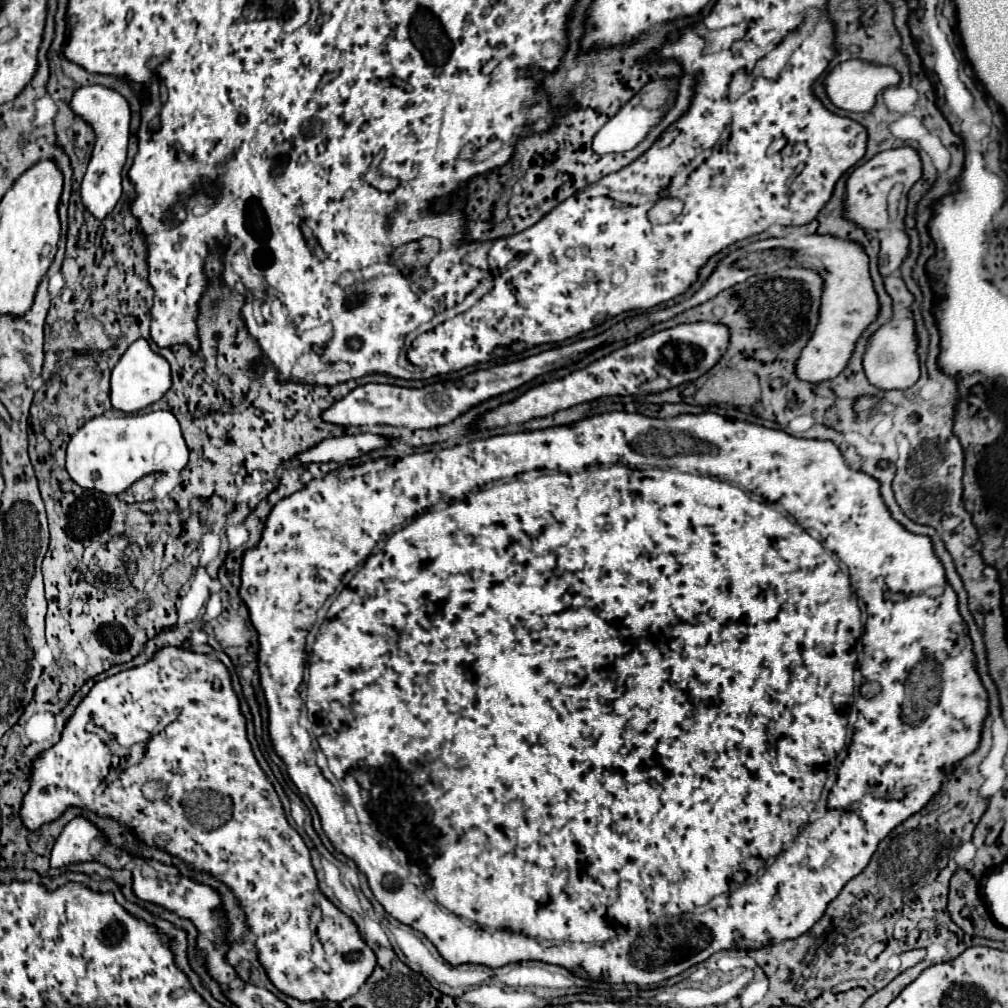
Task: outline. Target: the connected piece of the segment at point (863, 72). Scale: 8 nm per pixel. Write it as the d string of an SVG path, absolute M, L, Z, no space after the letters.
M847 60L835 66L833 72L827 76L825 90L837 108L843 108L849 112L867 112L875 106L879 92L883 92L889 86L897 86L899 82L901 78L891 78L889 66L875 66L861 60Z

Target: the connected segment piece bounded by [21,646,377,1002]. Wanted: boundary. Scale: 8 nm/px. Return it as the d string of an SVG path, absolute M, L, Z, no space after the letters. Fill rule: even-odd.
M167 646L167 648L163 648L163 650L159 650L159 652L157 652L157 654L155 654L155 656L153 656L153 660L149 660L149 662L147 662L147 664L143 664L143 666L137 666L137 668L131 668L131 670L125 670L125 672L119 672L119 674L115 674L115 676L109 676L109 678L105 678L105 680L99 680L99 682L95 682L95 686L93 686L93 688L91 688L91 692L89 692L89 694L87 694L87 696L85 696L85 698L83 698L83 702L81 702L81 704L79 704L79 706L77 706L77 710L75 710L75 714L73 714L73 716L71 716L71 718L69 718L69 722L67 722L67 726L65 726L65 730L63 730L63 736L61 736L61 740L59 740L59 742L57 742L57 744L55 744L55 746L53 746L53 748L49 748L49 750L45 750L45 752L43 752L43 754L41 754L41 756L39 756L39 758L37 758L37 760L35 760L35 762L33 762L33 772L31 772L31 788L29 788L29 792L27 792L27 794L25 794L25 798L23 798L23 806L21 806L21 818L23 818L23 824L25 824L25 826L27 826L27 828L29 828L29 830L37 830L37 828L39 828L39 826L41 826L41 824L45 824L45 822L51 822L51 820L55 820L55 818L59 818L59 816L61 816L61 814L63 814L63 812L65 812L65 808L67 808L67 806L79 806L79 808L89 808L89 810L93 810L93 812L97 812L97 814L99 814L99 816L111 816L111 818L115 818L115 820L119 820L119 822L123 822L123 824L125 824L125 826L129 826L129 828L131 828L131 830L133 830L133 832L135 832L135 834L137 834L137 836L139 836L139 838L141 838L141 840L143 840L143 842L147 842L147 844L149 844L149 846L157 846L157 848L161 848L161 846L163 846L163 848L165 848L165 850L167 850L167 852L169 852L169 854L173 854L173 856L179 856L179 858L181 858L181 860L185 860L185 862L187 862L187 864L191 864L191 866L195 866L195 868L199 868L199 870L207 870L207 872L211 872L211 874L213 874L213 876L215 876L215 878L219 878L219 880L221 880L221 882L225 882L225 884L227 884L227 886L229 886L229 888L231 888L231 890L233 890L233 892L235 892L235 896L237 896L237 898L239 898L239 902L241 902L241 906L243 906L243 910L245 910L245 914L247 914L247 924L249 924L249 928L251 928L251 932L253 932L253 934L255 934L255 946L257 946L257 950L259 950L259 962L261 962L261 964L263 964L263 966L265 966L265 970L267 970L267 976L269 976L269 980L271 980L271 982L273 982L273 984L275 984L275 986L277 986L277 988L279 988L279 990L281 990L281 992L285 992L285 994L289 994L289 996L293 996L293 998L297 998L297 1000L331 1000L331 1002L343 1002L343 1000L345 1000L345 998L349 998L349 996L353 996L353 994L355 994L355 992L357 992L357 990L359 990L359 988L361 988L361 986L363 986L363 984L365 984L365 980L367 980L367 978L369 978L369 976L371 976L371 972L373 972L373 968L375 968L375 966L377 966L377 956L375 956L375 952L373 952L373 950L371 950L371 948L369 948L369 946L367 946L367 944L365 944L365 940L363 940L363 938L361 938L361 934L359 934L359 930L357 930L357 924L355 924L355 922L353 922L353 920L351 920L351 918L349 918L349 916L347 916L347 914L343 914L343 912L341 912L341 910L339 910L339 908L337 908L337 906L335 906L335 904L333 904L333 902L331 902L331 900L329 900L329 898L325 898L325 894L323 894L323 892L321 892L321 890L319 890L319 884L317 884L317 878L315 878L315 870L313 870L313 866L311 866L311 858L309 858L309 848L307 848L307 846L305 846L305 842L303 842L303 838L301 838L301 836L299 836L299 834L297 834L297 830L293 830L293 828L291 828L291 826L289 826L289 822L287 822L287 818L285 818L285 812L283 812L283 806L281 806L281 800L279 800L279 796L277 796L277 792L275 792L275 788L273 788L273 784L271 784L271 782L269 782L269 780L267 780L267 776L265 776L265 772L263 772L263 770L261 770L261 766L259 766L259 764L257 764L257 760L255 760L255 754L253 754L253 750L251 750L251 744L249 744L249 740L247 740L247 730L245 730L245 716L243 716L243 712L241 712L241 706L239 706L239 698L237 698L237 694L235 694L235 690L233 690L233 686L231 686L231 676L229 676L229 672L227 672L227 668L225 668L225 666L223 666L223 662L219 662L219 660L213 660L213 662L211 662L211 660L209 660L209 658L207 658L207 656L205 656L205 654L197 654L197 652L191 652L191 650L181 650L181 648L173 648L173 646ZM93 724L95 724L95 726L99 726L99 728L105 728L105 730L107 730L107 732L109 732L109 734L111 734L111 736L113 736L113 738L115 738L115 740L117 740L117 742L119 742L119 744L121 744L121 746L131 746L131 744L137 744L137 742L143 742L143 740L147 740L147 752L145 752L145 758L143 758L143 762L141 762L141 764L139 764L139 766L133 766L133 768L125 768L125 770L121 770L121 768L123 768L123 762L121 762L121 760L123 760L123 758L119 758L119 762L111 762L111 758L115 758L115 756L113 756L113 752L111 752L111 750L109 750L109 748L107 748L107 756L105 756L105 758L103 758L103 754L101 754L101 752L103 752L103 750L95 750L95 754L93 754ZM111 770L121 770L121 772L119 772L119 776L117 776L117 778L109 778L109 774L111 774ZM147 780L163 780L163 782L165 782L165 784L167 784L167 798L165 798L165 802L163 802L163 800L155 800L155 802L149 802L149 800L145 800L145 798L143 798L143 794L141 794L141 786L143 786L143 784L145 784L145 782L147 782ZM315 934L317 934L317 938L319 938L319 944L321 944L321 948L315 948Z

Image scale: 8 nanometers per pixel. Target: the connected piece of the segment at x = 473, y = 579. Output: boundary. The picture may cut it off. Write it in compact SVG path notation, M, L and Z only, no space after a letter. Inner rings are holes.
M607 412L607 414L599 414L599 416L591 416L591 418L585 418L585 420L581 420L581 422L579 422L579 424L573 424L573 426L557 426L557 428L547 428L547 430L535 430L535 432L517 432L517 434L503 434L503 436L493 436L493 438L485 438L485 440L473 440L473 442L467 442L467 444L459 444L459 446L453 446L453 448L445 448L445 450L439 450L439 452L423 452L423 454L411 454L411 456L403 456L403 458L379 458L379 459L375 459L375 460L373 460L373 459L370 459L370 460L367 460L367 462L363 462L363 464L357 464L357 466L341 466L341 468L337 468L337 470L333 470L333 472L329 472L329 474L327 474L327 476L325 476L325 478L321 478L321 480L313 480L313 482L311 482L311 484L309 484L309 486L305 486L305 488L303 488L303 490L299 490L299 492L295 492L295 494L291 494L291 496L289 496L289 498L283 498L283 500L281 500L281 502L279 502L279 504L277 504L277 506L275 506L275 508L273 508L273 510L271 510L271 514L269 514L269 518L267 518L267 522L265 522L265 530L263 530L263 538L261 538L261 542L259 542L259 544L257 544L257 546L255 546L255 548L251 548L251 550L247 550L247 552L245 552L245 554L243 554L243 566L241 566L241 590L239 590L239 594L241 594L241 598L243 598L243 600L245 600L245 604L247 604L247 608L249 608L249 616L251 616L251 622L253 622L253 626L255 626L255 630L257 630L257 634L259 634L259 676L261 676L261 688L263 688L263 692L265 692L265 698L267 698L267 706L269 706L269 732L271 732L271 740L273 740L273 746L275 746L275 752L277 752L277 754L279 754L279 756L281 756L281 758L283 758L283 762L285 762L285 764L287 764L287 772L289 772L289 778L291 778L291 780L293 780L293 784L295 784L295 786L297 786L297 788L299 788L299 792L305 792L305 794L307 794L307 796L309 796L309 800L311 800L311 802L313 802L313 804L315 804L315 808L317 808L317 812L319 812L319 816L321 816L321 826L323 826L323 830L325 830L325 834L327 834L327 838L329 838L329 840L331 840L331 844L333 844L333 846L335 846L335 848L337 848L337 850L339 850L339 852L343 852L343 854L345 854L345 856L347 856L347 858L353 858L353 860L355 860L355 864L357 864L357 866L359 866L359 870L361 870L361 872L365 872L365 876L367 876L367 880L369 880L369 888L371 888L371 892L373 892L373 894L375 894L375 898L377 898L377 900L379 900L379 902L381 902L381 906L383 906L383 908L385 908L385 910L387 910L387 914L391 914L391 916L393 916L393 918L397 918L397 920L399 920L399 922L403 922L403 924L407 924L407 926L411 926L411 928L413 928L413 930L417 930L417 932L421 932L421 934L425 934L425 936L427 936L427 938L429 938L429 940L431 940L431 942L433 942L433 946L435 946L435 948L437 948L437 952L439 952L439 954L441 954L441 956L443 956L443 958L445 958L445 960L447 960L447 962L449 962L449 964L451 964L451 966L459 966L459 964L481 964L481 966L489 966L489 968L499 968L499 966L505 966L505 964L509 964L509 962L521 962L521 960L541 960L541 962L547 962L547 964L559 964L559 966L563 966L563 968L567 968L567 970L569 970L569 972L573 972L573 974L575 974L575 976L581 976L581 978L589 978L589 980L605 980L605 982L613 982L613 984L629 984L629 982L633 982L633 984L659 984L659 982L663 982L663 980L667 980L667 978L671 978L671 976L677 976L677 974L681 974L681 972L685 972L685 970L689 970L689 968L691 968L691 966L695 966L695 964L699 964L699 962L703 962L703 960L707 960L707 958L709 958L709 956L711 956L711 954L715 954L715 952L719 952L719 950L729 950L729 948L743 948L743 950L755 950L755 944L757 944L757 946L767 946L767 944L771 944L771 942L781 942L781 940L787 940L787 938L797 938L797 936L801 936L801 934L805 934L805 932L807 932L807 930L811 930L811 926L813 926L813 924L815 924L815 922L817 922L817 920L819 920L819 918L821 918L821 916L823 916L823 914L825 914L825 908L827 908L827 904L829 904L829 902L831 902L831 900L833 900L833 898L835 898L835 896L837 896L837 894L839 894L839 892L841 892L841 888L843 888L843 886L845 886L845 884L847 884L847 882L849 882L849 880L851 880L851 878L853 878L853 876L857 876L857 874L861 874L861 872L863 872L863 870L865 870L865 866L867 866L867 864L869 864L869 860L871 860L871 856L873 856L873 852L875 852L875 850L877 850L877 844L879 844L879 842L881 842L881 840L883 840L883 838L885 838L885 836L887 836L887 834L889 834L889 832L891 832L891 830L893 830L893 828L895 828L895 826L897 826L897 824L901 824L901 822L903 822L903 820L907 820L907 818L909 818L909 816L913 816L913 814L915 814L915 812L919 812L919 810L921 810L921 808L923 808L923 806L925 806L925 804L927 804L927 802L929 802L929 800L931 800L931 798L933 798L933 796L935 796L935 794L937 794L937 792L939 792L939 790L941 790L941 784L943 784L943 782L945 782L945 780L947 780L947 776L949 776L949 772L953 772L953 768L955 768L955 766L957 766L957 764L959 764L959 762L961 762L961 760L963 760L963 758L965 758L965 756L969 756L969 754L973 754L973 752L975 752L975 750L977 750L977 746L979 746L979 740L981 740L981 730L983 730L983 722L985 722L985 718L987 718L987 714L989 714L989 694L987 694L987 690L985 690L985 686L983 686L983 684L981 684L981 678L979 678L979 674L977 674L977 660L975 660L975 652L973 652L973 642L971 642L971 638L969 638L969 634L967 634L967 626L965 626L965 620L963 620L963 618L961 618L961 614L959 614L959 608L957 608L957 594L955 594L955 590L953 590L953 588L951 588L951 584L949 584L949 582L947 582L947 578L945 578L945 568L943 568L943 564L941 564L941 560L939 560L939 556L937 556L937 554L935 554L935 548L933 548L933 542L931 542L931 538L929 538L929 536L921 536L921 534L913 534L913 532L909 532L909 530L905 530L905 528L903 528L903 526L901 526L901 524L899 524L899 522L897 522L897 520L895 520L895 518L893 518L893 516L891 516L891 512L889 512L889 510L887 510L887 506L885 506L885 502L883 502L883 498L881 498L881 492L879 492L879 490L881 490L881 484L879 484L879 480L875 480L875 478L873 478L873 476L869 476L869 474L865 474L865 472L861 472L861 470L853 470L853 468L849 468L849 466L847 466L847 464L845 464L845 462L843 462L843 458L841 458L841 450L839 450L839 448L837 448L837 446L835 446L835 444L833 444L833 442L831 442L831 440L811 440L811 438L795 438L795 436L791 436L791 434L785 434L785 432L781 432L781 430L773 430L773 428L765 428L765 426L757 426L757 424L743 424L743 422L735 422L735 420L727 420L727 418L723 418L723 416L719 416L719 414L713 414L713 412L705 412L705 414L699 414L699 416L693 416L693 414L681 414L681 416L675 416L675 418L665 418L665 420L661 420L661 418L649 418L649 416L641 416L641 414L629 414L629 412ZM613 452L617 452L617 464L625 464L625 468L601 468L601 464L613 464ZM361 562L363 562L363 566L361 566L361 570L359 570L359 572L357 572L357 574L355 574L355 576L353 576L353 578L351 578L351 582L349 582L349 584L347 584L347 586L345 586L345 588L343 588L343 590L341 590L341 594L339 594L339 596L337 596L337 598L335 598L335 602L333 602L333 604L331 604L331 608L329 608L329 612L327 612L327 618L325 618L325 622L323 622L323 626L321 626L321 630L319 630L319 634L317 634L317 640L315 640L315 646L313 646L313 650L311 650L311 654L309 654L309 682L307 682L307 698L305 698L305 704L307 704L307 710L309 710L309 715L308 715L308 712L307 712L307 710L306 710L306 707L305 707L305 705L304 705L304 706L303 706L303 698L301 698L301 684L303 684L303 674L305 674L305 662L307 662L307 652L305 652L305 638L307 638L307 634L309 634L309 628L311 628L311 626L313 626L313 622L315 622L315 618L317 618L317 610L319 610L319 608L321 608L321 606L323 606L323 604L325 604L325 600L327 600L327 598L329 598L329 596L331 596L331 594L333 594L333 590L337 590L337 586L339 586L339 584L341 584L341 580L343 580L343 576L345 576L345 574L347 574L347 572L349 572L349 570L355 570L355 568L357 568L357 566L359 566L359 564L361 564ZM931 588L941 588L941 594L939 594L939 596L929 596L929 592L931 592ZM581 612L585 612L585 632L581 632ZM929 656L933 656L933 658L935 658L935 660L937 660L937 662L939 662L939 666L941 666L941 672L937 672L937 664L933 664L933 660L929 660ZM856 669L860 669L860 672L861 672L861 675L862 675L862 678L865 678L865 680L877 680L877 682L879 682L879 684L881 684L881 691L880 691L880 693L879 693L879 694L878 694L878 695L877 695L877 696L875 696L875 697L873 697L873 698L871 698L871 699L866 699L866 698L864 698L864 697L862 697L862 696L861 696L861 695L856 695L856 698L855 698L855 702L854 702L854 706L856 706L856 708L859 708L859 717L860 717L860 718L858 718L858 720L857 720L857 721L856 721L856 724L855 724L855 725L854 725L854 727L856 727L856 728L855 728L855 731L856 731L856 732L855 732L855 734L854 734L854 738L853 738L853 739L854 739L854 740L853 740L853 743L852 743L852 744L851 744L851 746L849 746L849 754L847 754L847 758L845 758L845 760L843 760L843 764L841 764L841 768L839 768L839 774L837 774L837 784L835 784L835 786L833 786L833 788L832 788L832 789L831 789L831 791L830 791L830 794L829 794L829 796L828 796L828 801L827 801L827 806L829 806L829 807L828 807L828 810L827 810L827 814L825 814L825 817L823 817L823 818L821 818L821 819L819 819L819 820L817 820L817 821L815 821L815 822L812 822L812 823L808 823L808 824L807 824L807 822L809 822L809 814L811 814L811 812L813 812L813 806L815 806L815 804L817 804L817 800L819 800L819 796L821 796L821 792L823 792L823 788L825 788L825 782L827 782L827 776L829 776L829 774L831 774L831 772L833 772L833 768L835 768L835 760L837 760L837 756L839 756L839 752L841 752L841 750L843 750L843 746L845 746L845 728L847 728L847 716L845 716L845 714L847 714L847 708L849 708L849 702L851 702L851 701L853 701L853 700L854 700L854 685L855 685L855 684L854 684L854 681L853 681L853 675L854 675L854 672L855 672L855 670L856 670ZM905 688L909 688L909 692L911 692L911 694L917 694L917 696L921 696L921 694L923 694L923 692L925 692L925 696L929 696L929 698L931 698L931 702L933 702L933 694L939 694L939 698L937 698L937 704L935 704L935 706L923 706L923 708L919 708L919 710L923 710L923 712L907 712L907 714L905 714L905 712L903 712L903 708L901 708L901 704L903 704L903 700L905 700ZM373 822L381 822L381 824L383 824L383 822L389 822L389 824L385 824L385 828L393 828L393 832L389 832L389 836L393 836L393 840L395 840L395 842L397 842L397 844L399 844L399 846L401 846L401 848L403 848L403 850L405 850L405 852L419 852L419 854L423 854L423 858L421 858L421 860L419 860L419 864L421 864L421 868L423 868L423 874L421 874L421 876L419 876L419 875L420 875L420 873L421 873L421 869L420 869L420 867L419 867L419 866L418 866L418 864L417 864L417 863L415 863L415 865L416 865L416 884L411 884L411 882L414 882L414 878L413 878L413 877L414 877L414 862L413 862L413 861L411 861L411 860L410 860L410 858L409 858L409 856L408 856L408 855L407 855L407 857L408 857L408 861L407 861L407 862L404 862L404 863L401 863L401 862L400 862L400 861L399 861L399 859L398 859L398 857L393 857L393 853L392 853L392 850L389 850L389 848L385 848L385 846L381 846L381 844L379 844L379 842L377 842L377 839L375 839L375 838L376 838L376 837L375 837L375 835L374 835L374 831L376 831L376 826L375 826L375 824L373 824ZM793 836L797 836L797 837L796 837L796 840L795 840L795 842L794 842L794 844L793 844L793 846L791 846L791 848L787 848L787 850L793 850L793 854L785 854L785 852L781 852L781 850L783 850L783 846L785 846L785 844L787 844L787 842L791 842L791 840L793 840ZM829 855L833 855L833 856L835 856L835 860L833 860L833 862L831 862L831 864L828 864L828 857L829 857ZM425 890L429 890L429 892L431 892L431 894L433 894L433 898L435 898L435 900L432 900L432 898L431 898L431 897L429 897L429 896L427 896L427 894L425 894ZM717 896L721 896L721 902L717 902L717 906L711 906L711 908L707 908L707 910L699 910L699 908L701 908L701 906L707 906L707 904L709 904L709 902L711 902L711 900L713 900L713 898L717 898Z

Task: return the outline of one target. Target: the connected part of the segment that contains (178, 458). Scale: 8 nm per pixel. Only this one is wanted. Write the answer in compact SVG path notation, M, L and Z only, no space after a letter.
M167 410L148 414L131 414L131 416L121 416L121 418L97 416L93 420L89 420L85 426L81 426L79 432L67 444L67 472L69 472L69 476L79 486L89 488L89 490L99 490L103 494L121 494L133 482L137 482L143 476L149 476L153 472L167 472L169 469L180 472L185 468L188 460L189 448L181 436L179 422Z

